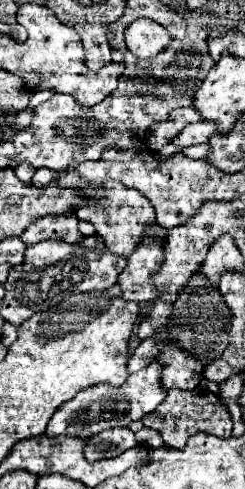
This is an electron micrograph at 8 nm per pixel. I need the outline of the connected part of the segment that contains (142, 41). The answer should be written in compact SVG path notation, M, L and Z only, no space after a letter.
M148 19L134 21L124 31L124 35L126 35L126 47L140 59L156 57L170 43L168 31L162 25Z

